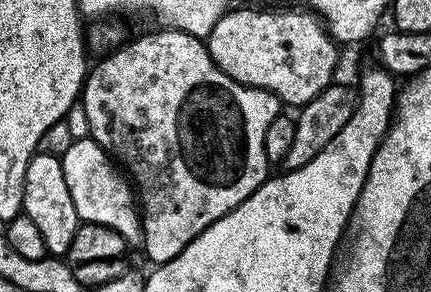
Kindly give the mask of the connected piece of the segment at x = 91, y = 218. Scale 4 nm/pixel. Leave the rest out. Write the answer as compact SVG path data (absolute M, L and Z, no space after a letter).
M88 137L74 139L64 155L60 156L60 160L63 177L67 177L67 189L71 189L71 201L75 205L78 220L81 223L103 225L121 236L126 244L140 244L141 212L134 188L130 180L111 162L110 155L92 137Z

